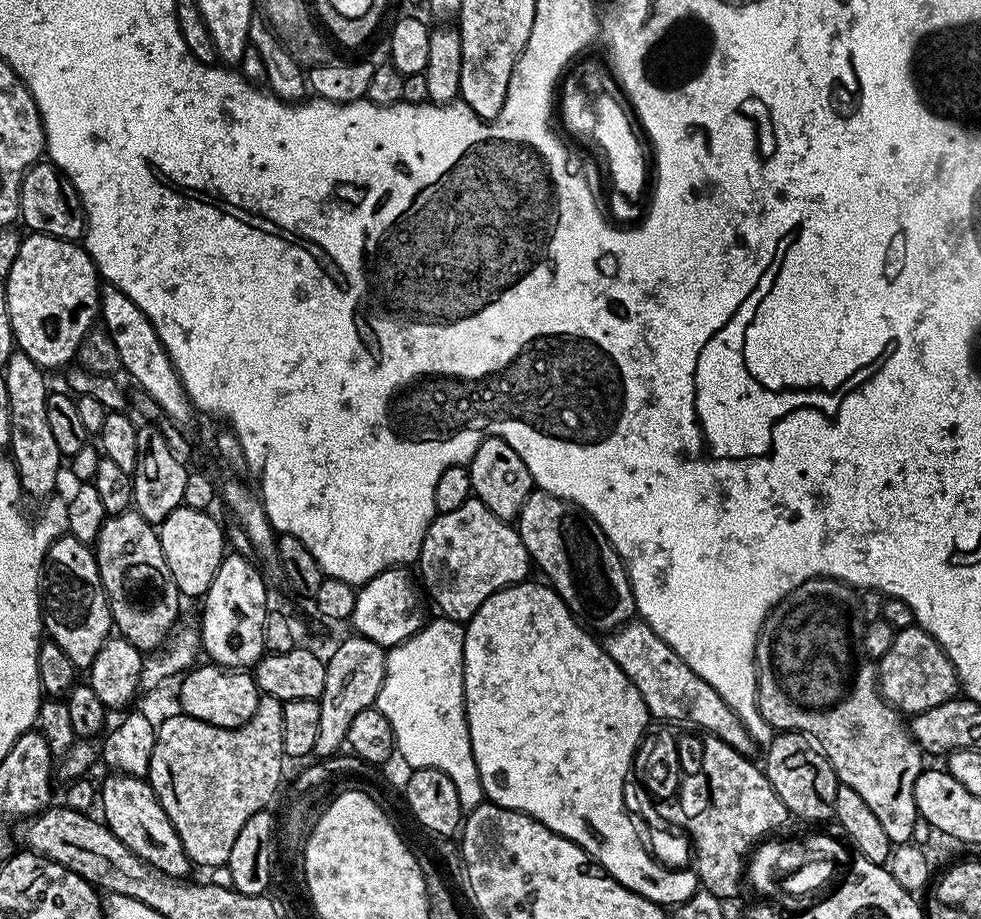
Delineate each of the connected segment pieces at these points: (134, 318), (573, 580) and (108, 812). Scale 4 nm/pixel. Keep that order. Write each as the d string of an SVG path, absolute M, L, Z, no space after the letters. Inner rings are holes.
M104 282L100 285L99 319L107 337L118 350L121 369L128 371L129 378L137 384L135 387L153 399L173 425L185 426L190 423L194 415L192 399L186 394L150 318L146 318L146 314L142 314L142 310L138 310L138 306L134 306L134 302L130 302L130 298L118 290L118 286Z
M534 490L520 511L518 531L527 559L540 567L545 576L541 577L589 629L600 634L615 632L637 615L628 569L604 531L578 505Z
M112 772L98 788L98 808L104 811L103 823L126 845L133 854L142 858L151 868L164 872L167 876L187 877L190 861L166 810L158 802L152 785L142 776L130 776Z

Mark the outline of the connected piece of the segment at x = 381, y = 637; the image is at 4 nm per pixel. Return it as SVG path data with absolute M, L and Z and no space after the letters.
M407 567L387 568L359 587L355 600L355 612L349 623L353 631L371 641L378 642L385 650L399 647L413 634L419 632L427 621L426 612L411 583Z

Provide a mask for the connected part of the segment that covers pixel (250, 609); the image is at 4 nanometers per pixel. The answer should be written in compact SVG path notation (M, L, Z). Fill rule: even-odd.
M235 554L225 555L218 566L218 574L214 574L214 582L210 582L202 597L202 652L211 663L237 670L248 670L260 663L266 652L264 627L270 611L264 580L265 573L251 559Z

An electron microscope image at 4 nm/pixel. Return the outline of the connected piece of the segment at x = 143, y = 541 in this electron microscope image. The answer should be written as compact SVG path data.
M135 510L109 516L102 530L96 535L94 551L98 574L102 578L102 586L106 590L106 598L112 611L115 631L125 636L135 648L140 649L141 653L155 652L177 627L176 619L180 616L182 603L180 591L176 589L176 583L170 574L170 566L166 566L166 554L162 554L162 542L157 525L146 522L146 518L142 518L142 514Z

